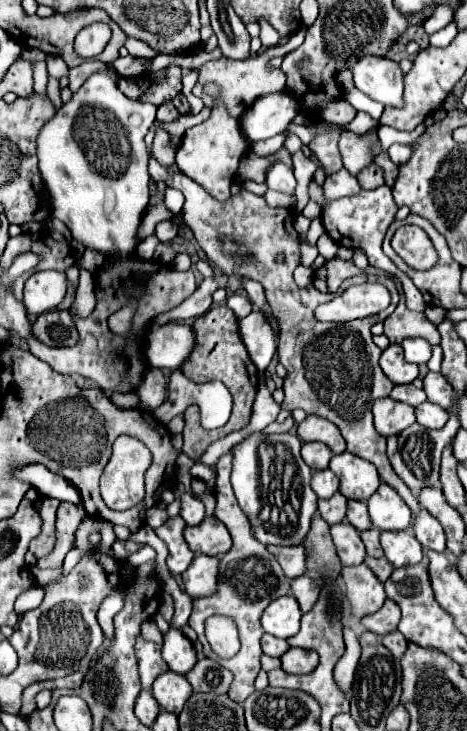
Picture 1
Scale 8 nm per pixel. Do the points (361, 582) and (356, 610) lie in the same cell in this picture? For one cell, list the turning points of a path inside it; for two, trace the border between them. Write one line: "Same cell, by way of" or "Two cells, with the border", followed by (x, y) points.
Same cell, by way of (359, 596)

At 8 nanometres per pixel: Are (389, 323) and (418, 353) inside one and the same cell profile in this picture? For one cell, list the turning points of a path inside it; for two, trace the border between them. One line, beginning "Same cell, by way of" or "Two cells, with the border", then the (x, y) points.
Two cells, with the border (401, 343), (405, 339), (411, 337), (418, 337), (424, 338), (424, 340), (428, 340), (428, 342), (432, 345)

